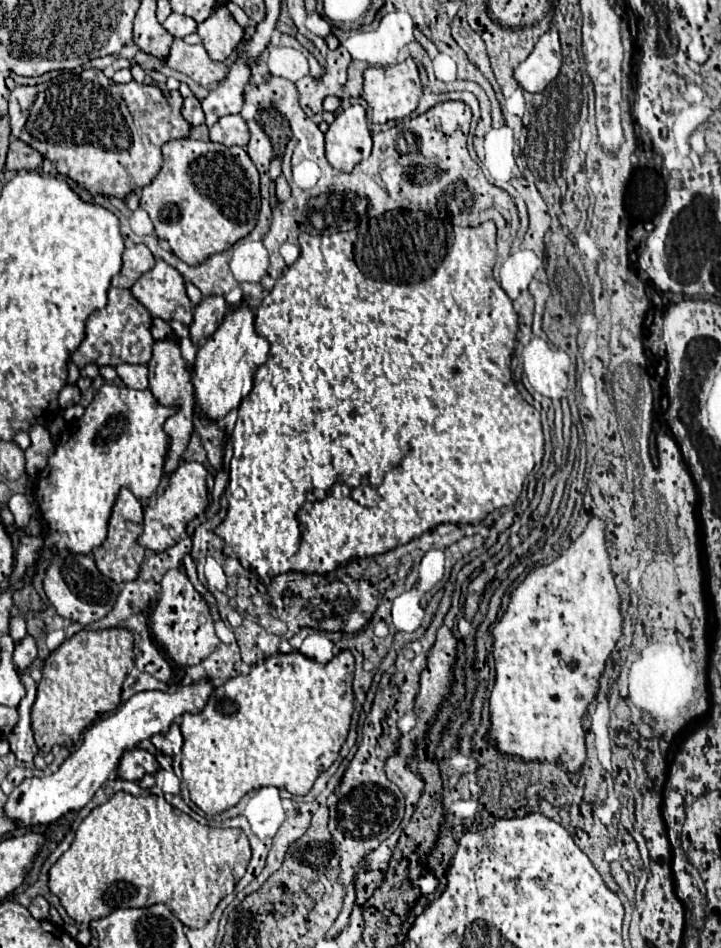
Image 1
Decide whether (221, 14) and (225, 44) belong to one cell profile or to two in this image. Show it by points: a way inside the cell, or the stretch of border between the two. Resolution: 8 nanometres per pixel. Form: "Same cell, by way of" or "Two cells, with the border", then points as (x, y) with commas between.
Same cell, by way of (225, 29)

